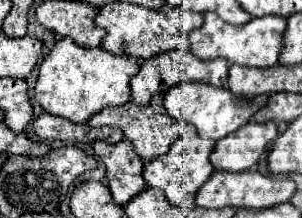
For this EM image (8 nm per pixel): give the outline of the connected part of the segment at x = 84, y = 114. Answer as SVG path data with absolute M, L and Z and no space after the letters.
M61 38L45 56L35 86L35 100L49 114L63 116L71 122L87 122L93 114L107 106L129 102L129 78L139 72L139 60L115 56L101 46L83 48L71 38Z

